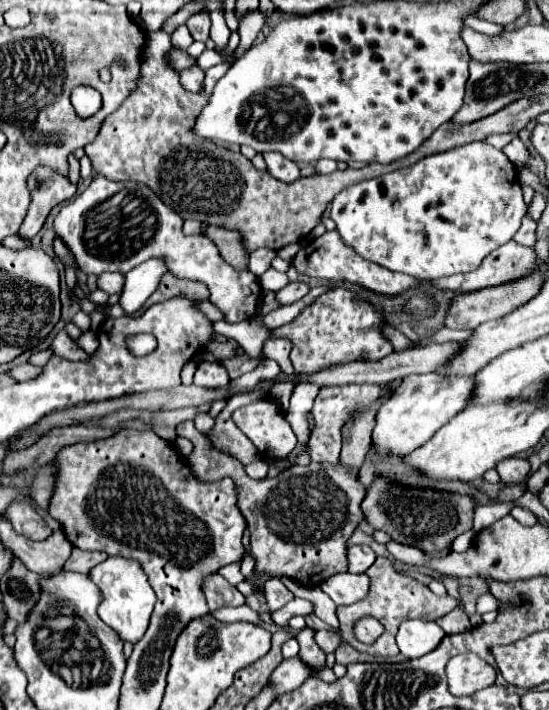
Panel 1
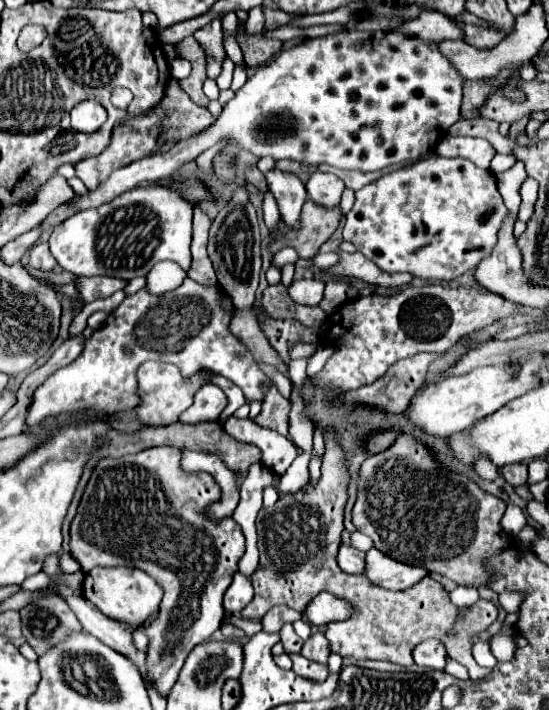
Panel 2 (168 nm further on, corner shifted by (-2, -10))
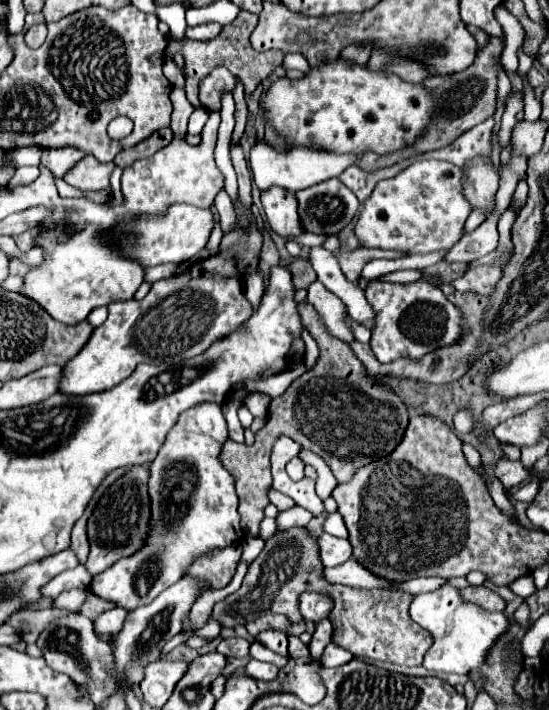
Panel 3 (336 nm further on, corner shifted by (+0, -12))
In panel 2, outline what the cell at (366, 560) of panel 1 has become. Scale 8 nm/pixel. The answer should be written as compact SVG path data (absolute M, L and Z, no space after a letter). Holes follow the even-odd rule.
M340 546L338 552L338 564L346 574L364 574L366 562L364 562L364 552L356 550L354 546Z

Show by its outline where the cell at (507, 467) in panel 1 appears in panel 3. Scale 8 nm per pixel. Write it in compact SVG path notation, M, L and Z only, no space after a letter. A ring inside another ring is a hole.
M500 458L494 464L494 476L504 484L506 490L522 484L528 478L528 470L522 466L522 462L512 462L508 458Z

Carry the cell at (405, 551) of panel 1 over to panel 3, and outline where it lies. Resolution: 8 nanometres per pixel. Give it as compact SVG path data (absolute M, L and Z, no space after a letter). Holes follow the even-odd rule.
M354 558L346 560L346 564L334 566L334 568L324 568L322 570L324 580L328 584L346 584L346 586L354 586L354 588L388 588L394 582L388 582L384 578L378 578L374 574L370 574L364 566L360 566Z

